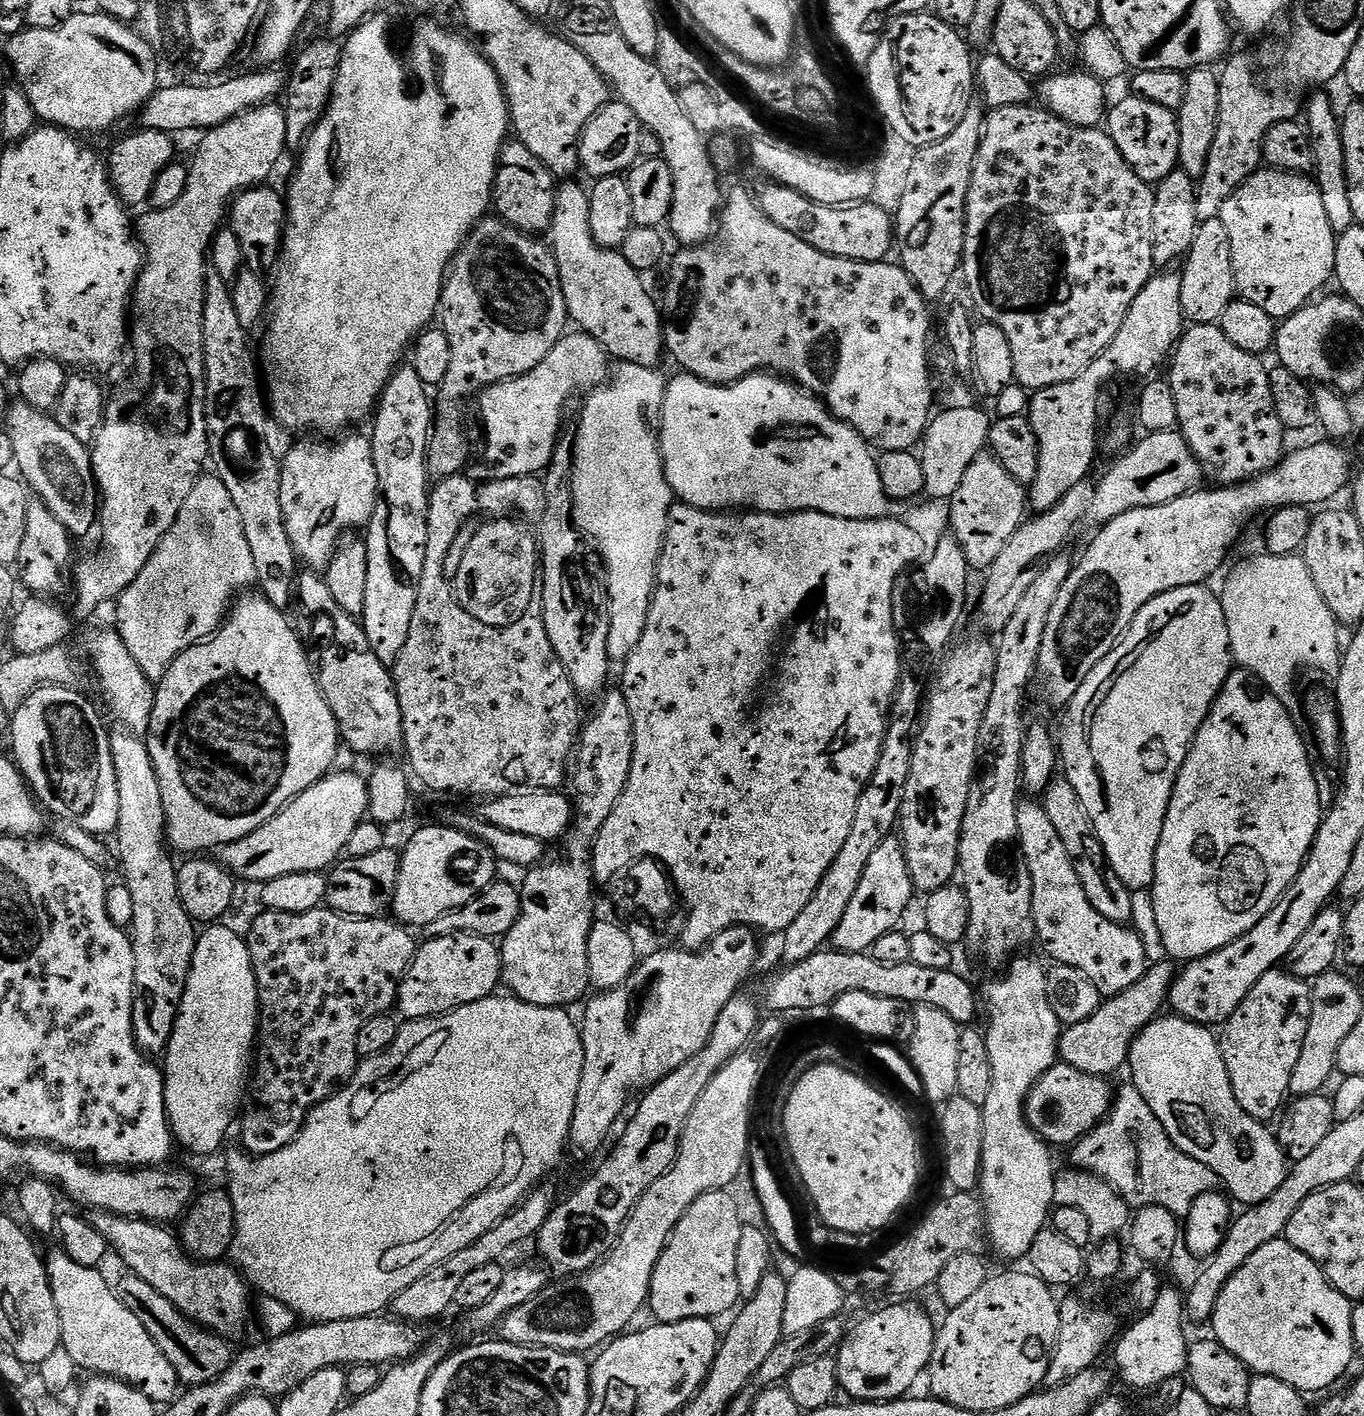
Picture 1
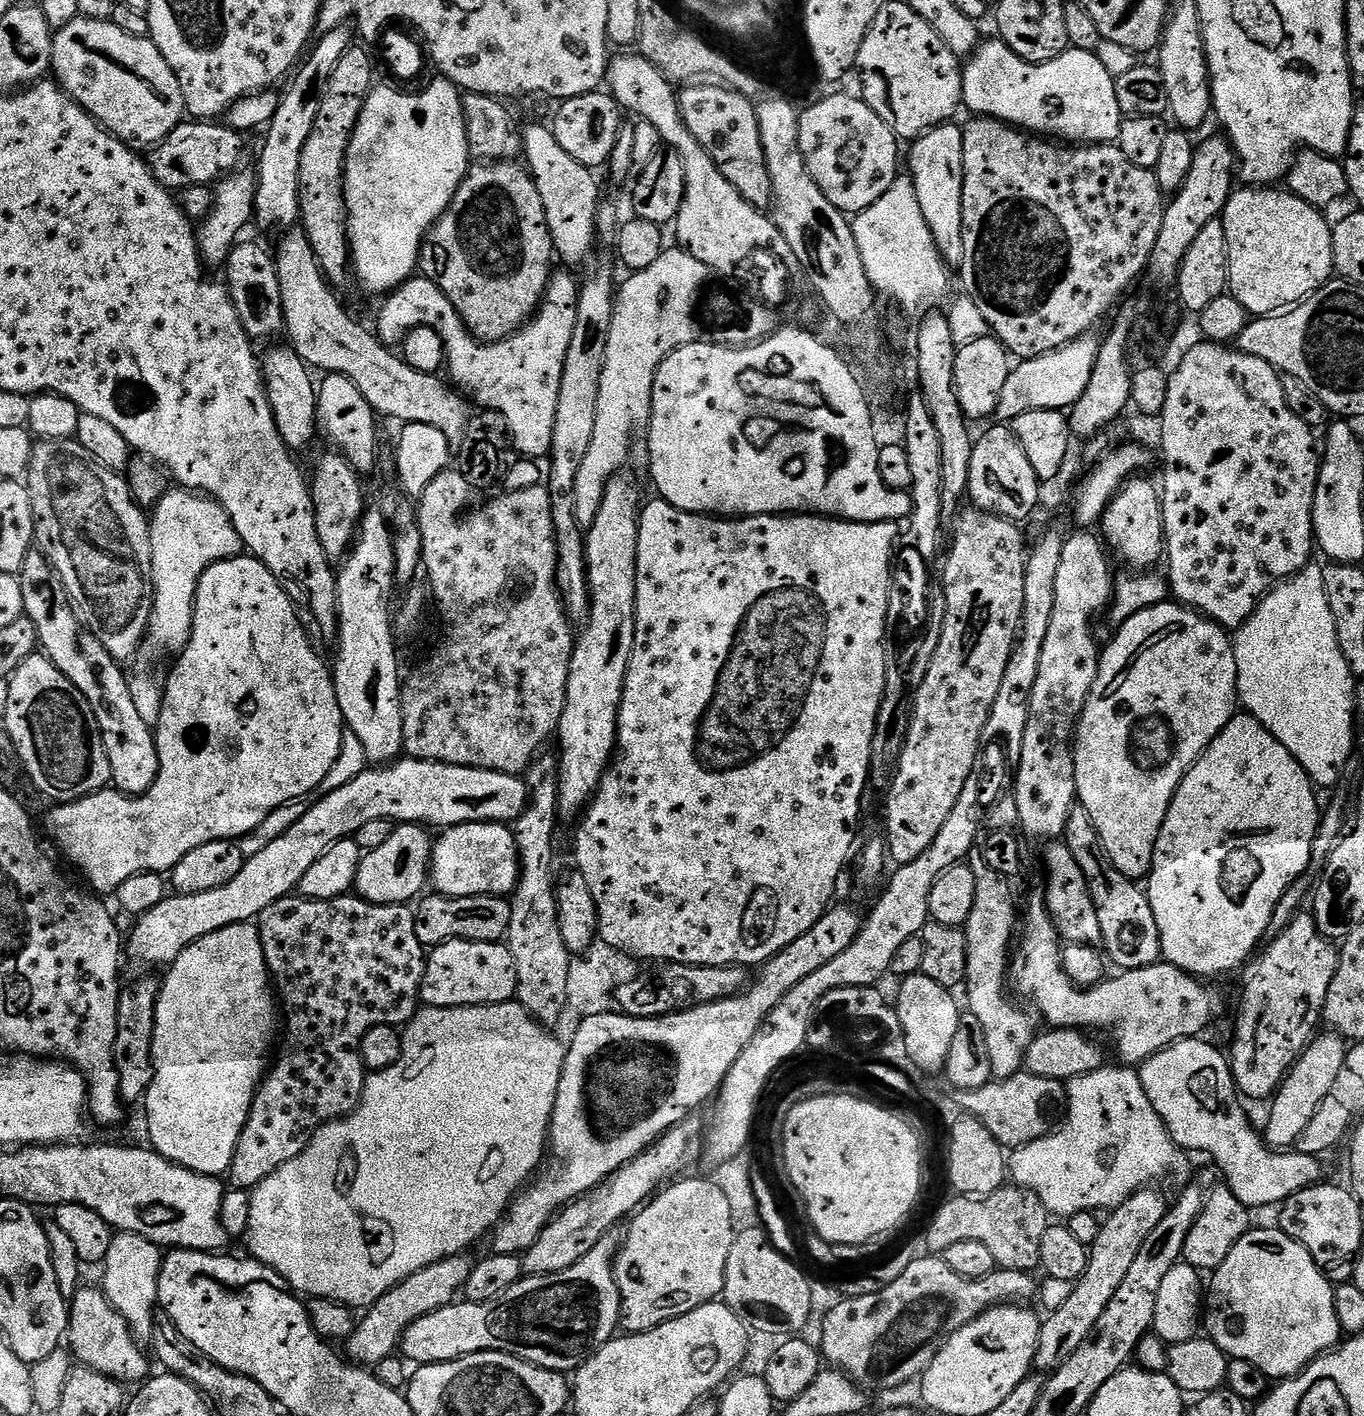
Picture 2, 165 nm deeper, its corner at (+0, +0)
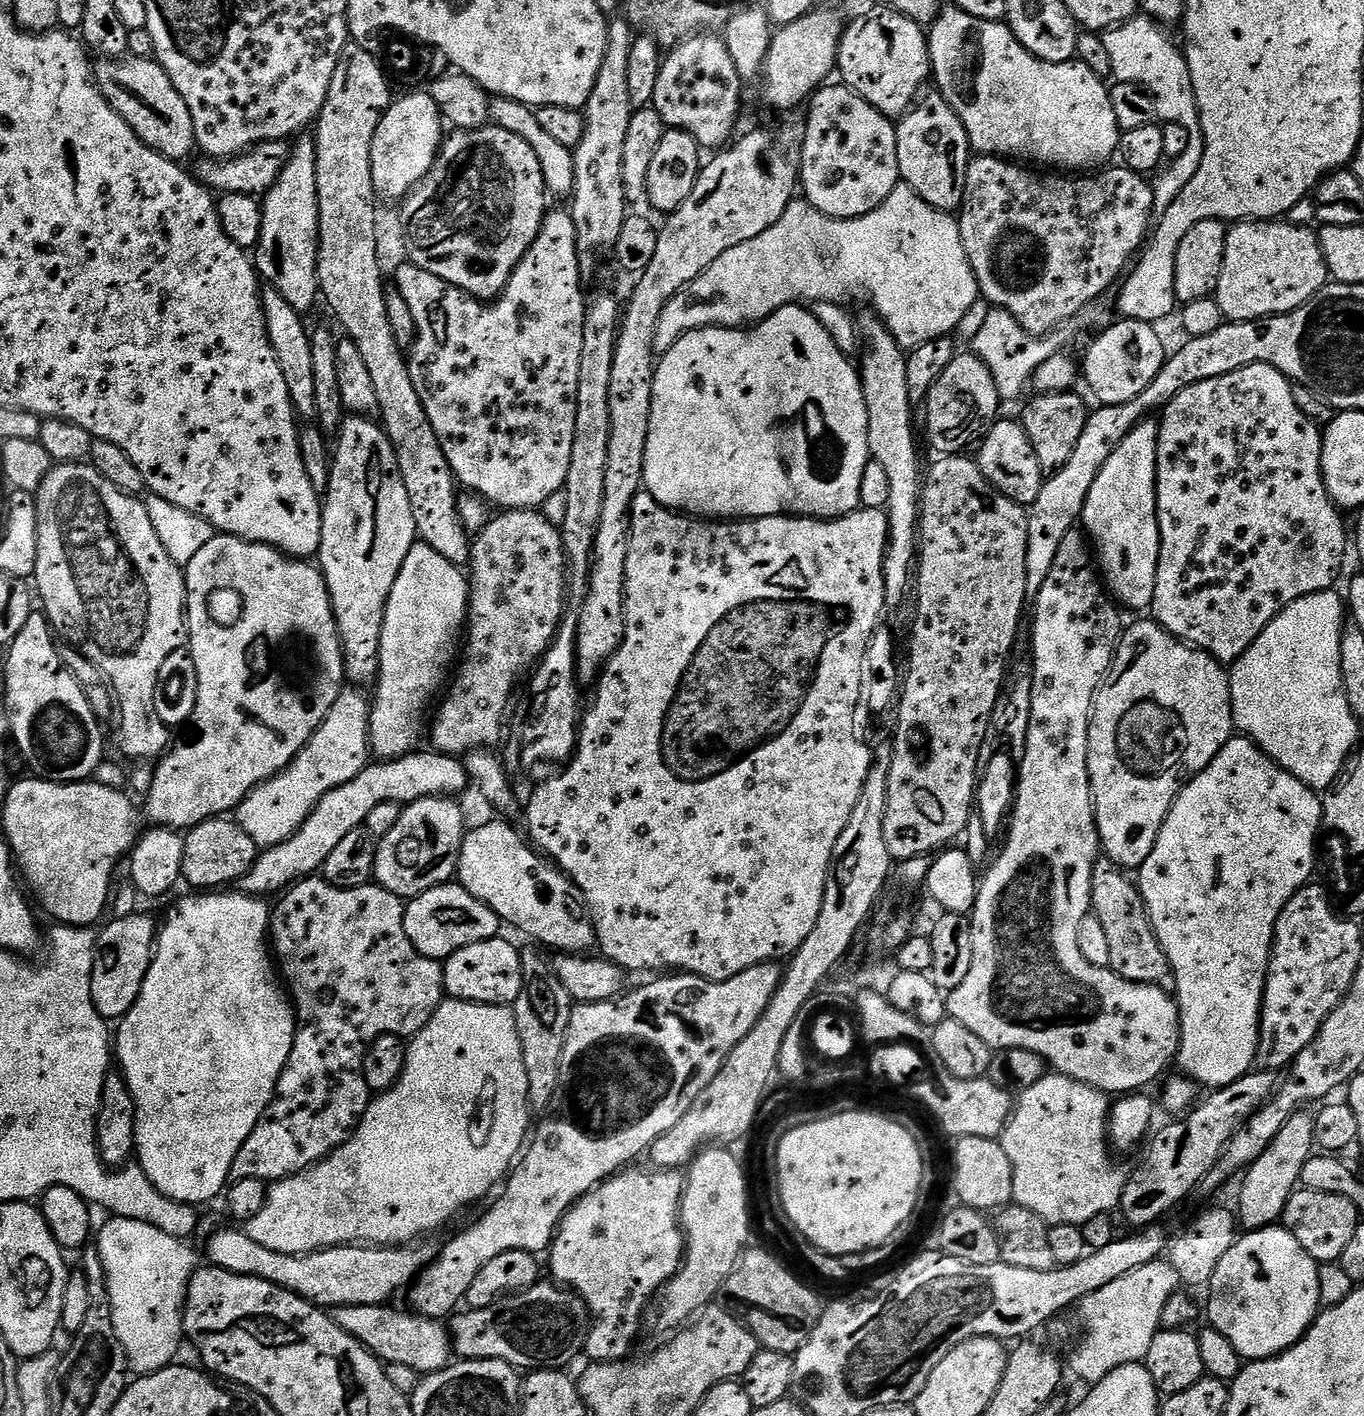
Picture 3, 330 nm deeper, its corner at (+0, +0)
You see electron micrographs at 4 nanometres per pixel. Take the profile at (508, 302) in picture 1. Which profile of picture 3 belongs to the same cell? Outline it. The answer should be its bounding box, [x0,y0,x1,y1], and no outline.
[399,126,550,302]

